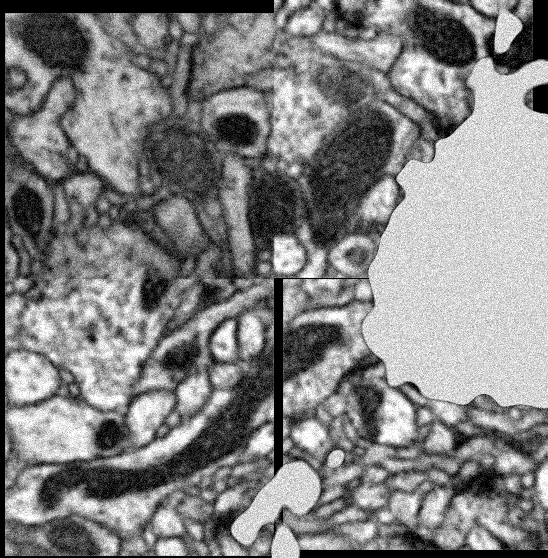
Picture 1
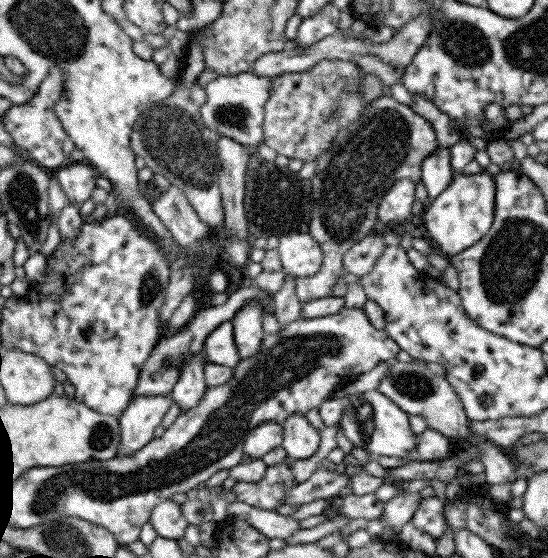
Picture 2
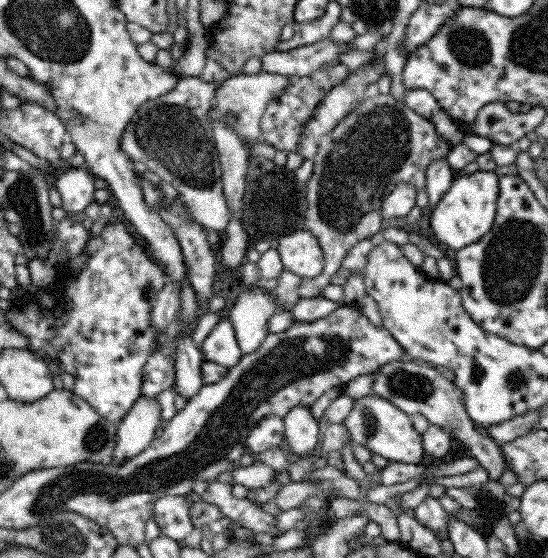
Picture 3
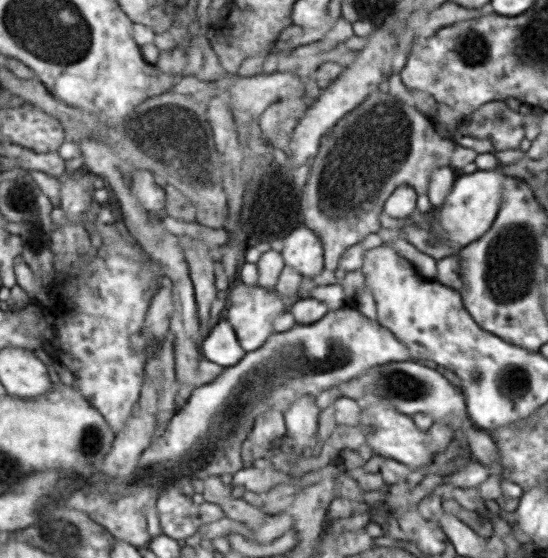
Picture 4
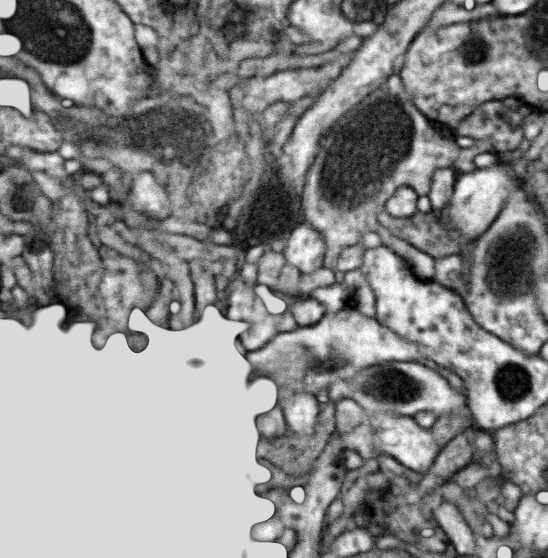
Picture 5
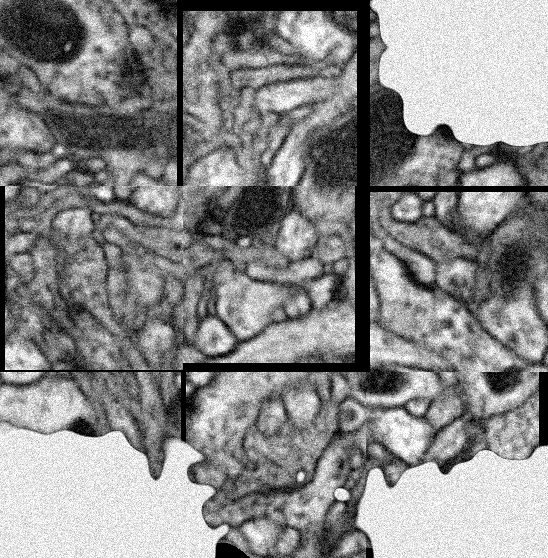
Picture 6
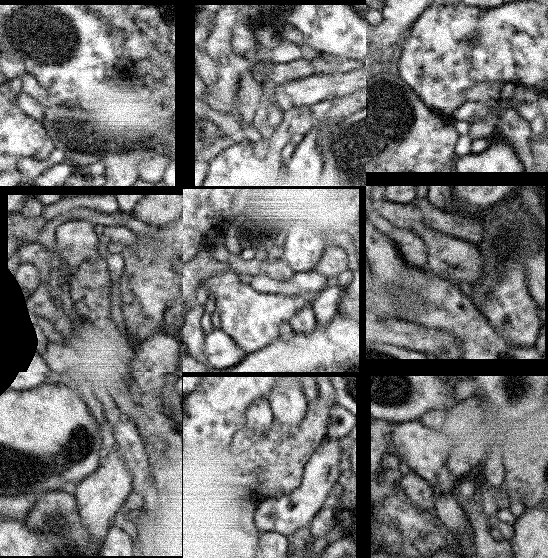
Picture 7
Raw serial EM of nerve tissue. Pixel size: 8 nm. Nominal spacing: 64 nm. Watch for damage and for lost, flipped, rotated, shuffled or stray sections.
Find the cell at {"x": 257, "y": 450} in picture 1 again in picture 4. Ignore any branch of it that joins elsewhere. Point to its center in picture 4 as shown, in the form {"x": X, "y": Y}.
{"x": 271, "y": 429}

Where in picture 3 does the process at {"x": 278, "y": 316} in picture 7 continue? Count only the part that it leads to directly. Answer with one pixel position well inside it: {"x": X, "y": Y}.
{"x": 250, "y": 316}

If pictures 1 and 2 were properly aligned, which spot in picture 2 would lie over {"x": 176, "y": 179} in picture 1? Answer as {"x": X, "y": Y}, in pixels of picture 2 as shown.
{"x": 171, "y": 166}

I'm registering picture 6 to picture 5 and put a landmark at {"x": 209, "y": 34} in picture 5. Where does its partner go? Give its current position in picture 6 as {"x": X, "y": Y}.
{"x": 200, "y": 45}

